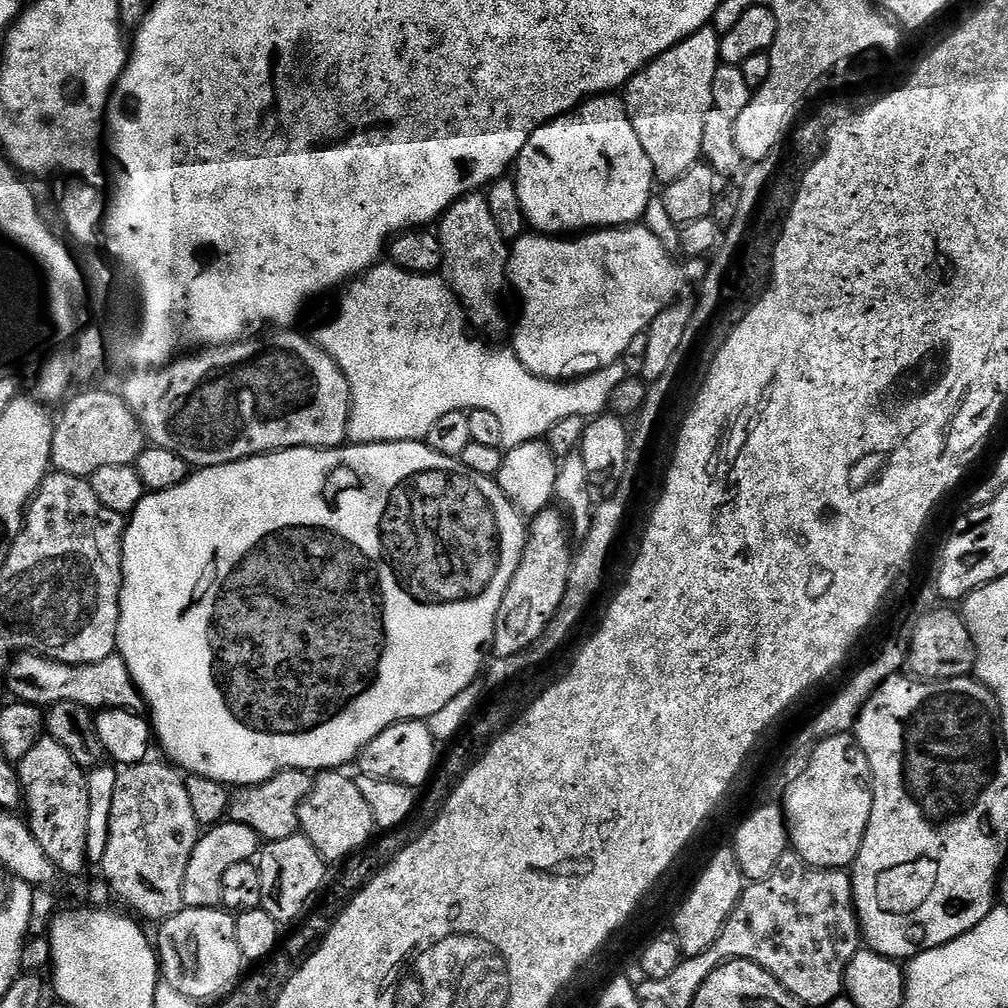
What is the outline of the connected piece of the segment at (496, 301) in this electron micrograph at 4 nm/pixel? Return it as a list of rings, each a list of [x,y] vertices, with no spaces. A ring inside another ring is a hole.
[[[487,195],[463,196],[462,199],[453,202],[438,221],[438,235],[444,255],[442,275],[456,297],[460,299],[469,325],[477,333],[485,332],[480,333],[485,337],[502,335],[504,291],[507,293],[510,288],[508,279],[510,244],[504,239],[502,230],[498,230],[494,214],[490,214]]]

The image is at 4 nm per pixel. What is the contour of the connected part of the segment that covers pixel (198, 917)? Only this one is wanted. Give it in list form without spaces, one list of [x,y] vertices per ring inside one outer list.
[[[220,906],[210,909],[185,907],[163,921],[159,925],[160,937],[154,940],[158,949],[158,972],[163,983],[197,1002],[227,993],[241,979],[243,968],[246,968],[242,950],[238,950],[235,925],[236,916]]]

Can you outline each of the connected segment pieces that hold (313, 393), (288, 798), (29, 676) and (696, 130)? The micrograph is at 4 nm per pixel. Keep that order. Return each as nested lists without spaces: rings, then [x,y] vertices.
[[[296,330],[280,334],[272,345],[252,339],[202,348],[173,359],[167,366],[132,370],[136,372],[125,378],[122,395],[155,447],[174,450],[178,458],[201,469],[286,448],[339,448],[348,440],[352,395],[342,370],[319,344],[299,336]]]
[[[287,768],[261,784],[237,787],[228,801],[227,819],[250,826],[264,842],[290,838],[298,832],[296,810],[313,786],[313,773],[305,772],[303,768]]]
[[[25,652],[12,657],[6,675],[8,688],[16,695],[13,697],[26,704],[51,706],[58,702],[74,702],[89,710],[125,708],[131,712],[140,712],[142,708],[140,690],[119,654],[102,658],[102,662],[63,664],[57,660],[47,660],[45,656]]]
[[[712,26],[690,34],[657,60],[651,60],[626,85],[626,107],[634,134],[638,134],[638,142],[642,142],[642,150],[650,158],[653,177],[661,185],[682,178],[701,159],[706,118],[713,109],[714,74],[722,63],[720,37]]]

